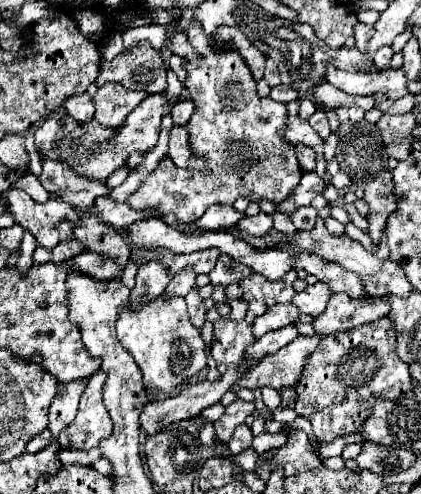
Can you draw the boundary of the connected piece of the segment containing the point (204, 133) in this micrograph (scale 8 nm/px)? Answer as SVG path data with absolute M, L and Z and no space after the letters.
M192 22L188 26L188 40L204 56L204 62L186 64L188 78L184 80L184 86L190 94L190 100L194 102L194 114L186 124L186 130L190 134L190 150L192 154L196 154L196 158L202 158L206 162L206 170L184 170L178 168L170 158L162 158L148 180L134 194L128 196L126 204L134 210L160 210L160 214L176 214L176 218L180 218L180 222L184 224L196 222L212 204L232 206L238 196L254 202L266 198L274 206L280 206L292 196L292 190L300 184L300 178L304 174L302 166L296 160L296 146L284 138L284 130L288 124L286 106L282 102L274 102L272 98L260 98L256 92L256 82L248 66L242 62L240 54L234 54L230 50L214 50L212 40L204 34L200 22Z

